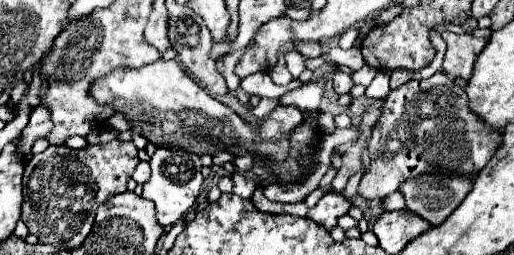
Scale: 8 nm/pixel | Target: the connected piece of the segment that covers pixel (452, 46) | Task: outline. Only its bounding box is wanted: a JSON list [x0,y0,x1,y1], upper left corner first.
[443,32,487,80]

